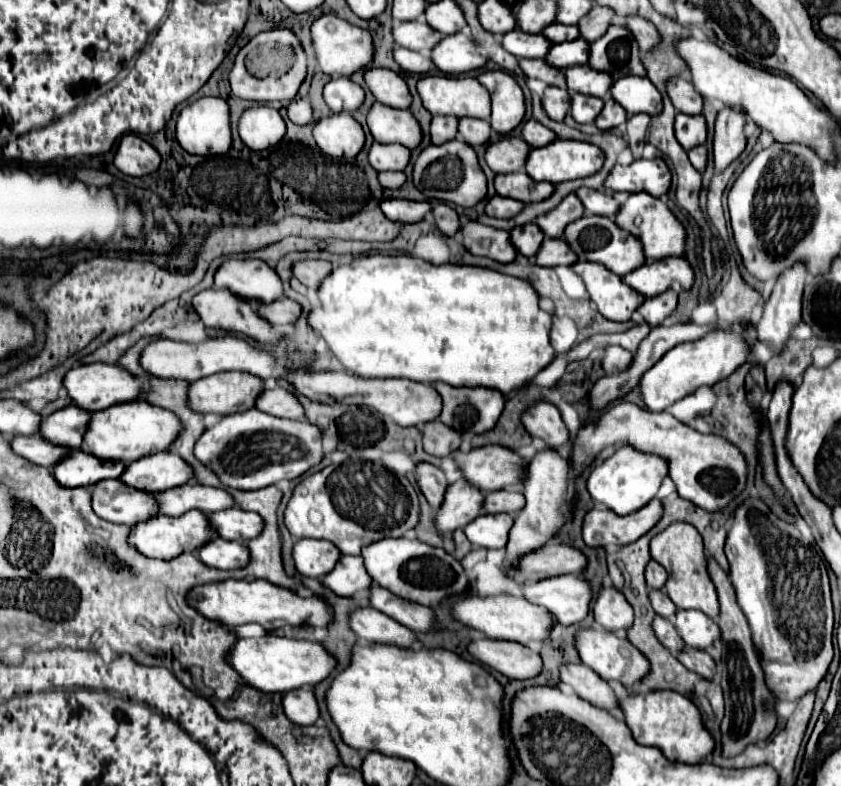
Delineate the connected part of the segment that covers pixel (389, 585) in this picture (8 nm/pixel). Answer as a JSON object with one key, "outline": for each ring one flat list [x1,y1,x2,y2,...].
{"outline":[[384,538,362,546,362,558,370,578,376,584,422,606,438,606,444,598,460,594,468,586,466,572,456,558,440,548,432,548,418,540]]}

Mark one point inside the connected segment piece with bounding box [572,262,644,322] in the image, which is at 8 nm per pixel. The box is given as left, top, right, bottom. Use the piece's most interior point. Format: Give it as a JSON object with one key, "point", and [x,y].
{"point":[615,302]}

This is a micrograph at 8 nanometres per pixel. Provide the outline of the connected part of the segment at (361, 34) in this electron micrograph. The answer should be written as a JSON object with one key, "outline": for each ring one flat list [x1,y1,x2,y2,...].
{"outline":[[324,14,314,24,310,26,310,40,312,40,312,50,314,58,320,66,320,70,328,76,352,76,358,68,364,68,370,64,374,48,372,48,372,38,366,30,348,24,346,20,334,16,334,14]]}

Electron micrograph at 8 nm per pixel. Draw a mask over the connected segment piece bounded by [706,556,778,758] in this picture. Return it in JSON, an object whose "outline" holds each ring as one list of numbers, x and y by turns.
{"outline":[[708,556,706,568,718,592,718,602,720,602,718,626,724,642,722,658,720,658,720,674,722,674,722,690,726,698,726,714,720,724,720,744,722,744,722,756,734,758,742,754,750,744,764,744,772,736,778,722,778,716,776,716,778,700,766,684,766,676,760,666,760,654,752,640,748,620,736,602,736,590,732,586,728,572,712,556]]}

